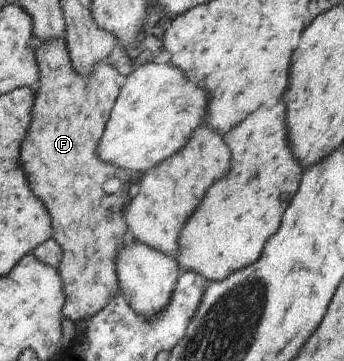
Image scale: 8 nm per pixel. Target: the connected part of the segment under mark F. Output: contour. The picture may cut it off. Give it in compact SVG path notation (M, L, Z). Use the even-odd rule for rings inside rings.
M61 40L46 42L35 41L32 45L35 59L39 68L39 89L34 91L34 102L30 111L30 124L26 136L20 143L20 168L27 177L31 191L45 203L51 225L53 225L53 239L63 247L63 259L57 271L60 273L65 303L62 313L66 318L77 323L80 319L87 319L100 312L108 301L120 293L120 283L116 272L116 253L123 247L123 235L128 230L123 211L131 199L127 193L130 187L131 171L117 169L113 165L103 163L95 155L95 147L105 131L105 126L113 109L120 87L115 83L115 76L119 73L107 61L94 65L88 76L81 75L73 69L66 43ZM103 179L121 179L121 191L113 197L103 193Z

